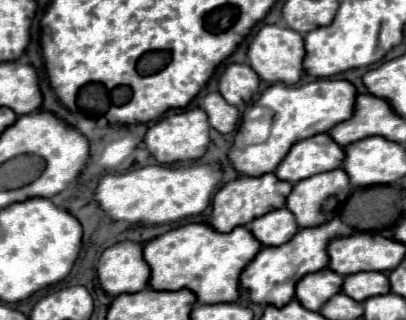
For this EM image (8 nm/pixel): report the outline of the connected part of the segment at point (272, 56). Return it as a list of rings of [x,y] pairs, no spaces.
[[[264,26],[250,42],[248,48],[248,64],[256,70],[256,74],[268,82],[268,84],[276,84],[282,82],[286,86],[292,86],[300,80],[302,74],[302,60],[304,60],[304,38],[302,34],[298,34],[296,30],[290,30],[288,26]]]

